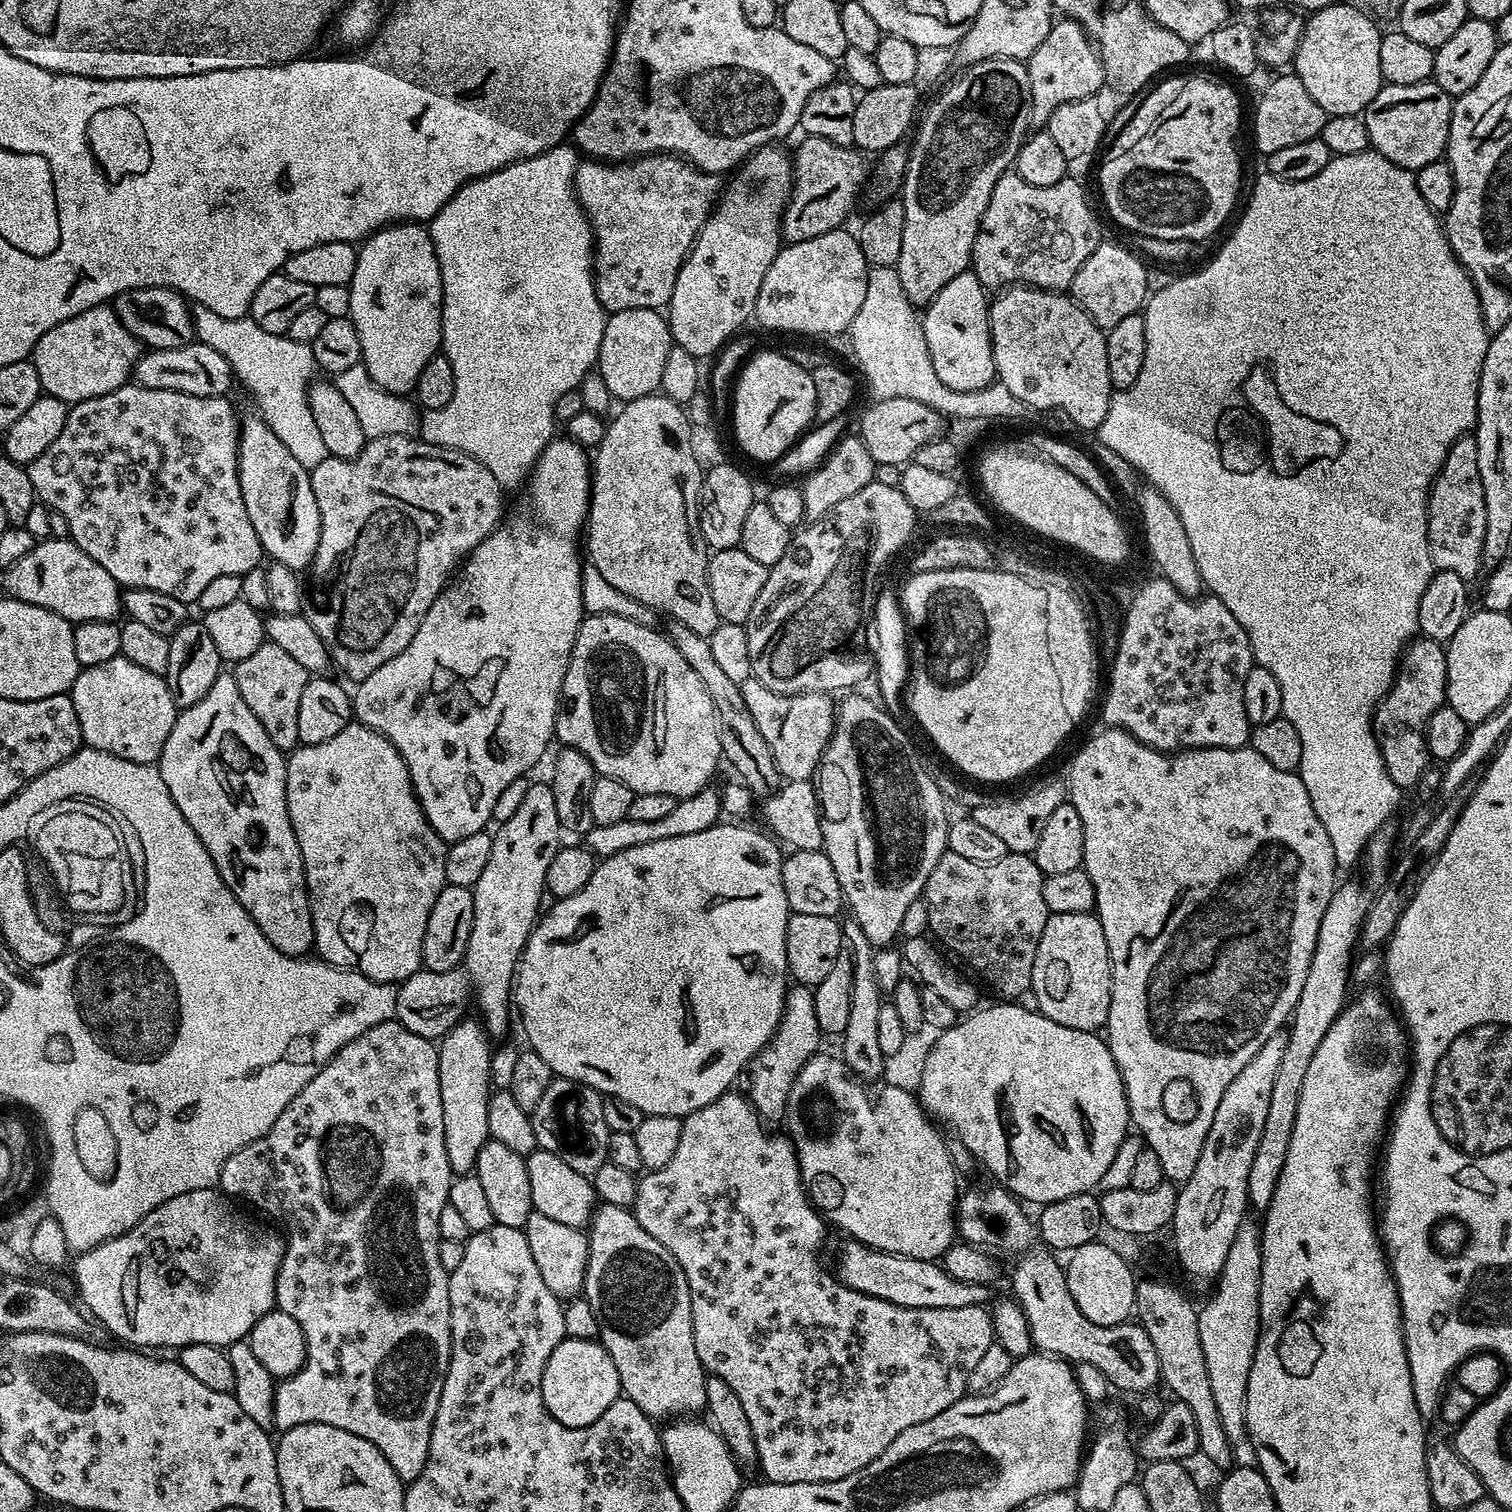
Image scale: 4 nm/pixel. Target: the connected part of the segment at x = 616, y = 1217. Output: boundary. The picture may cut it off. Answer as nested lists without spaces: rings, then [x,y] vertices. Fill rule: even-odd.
[[[601,1203],[592,1213],[588,1238],[588,1261],[584,1279],[583,1299],[590,1302],[600,1327],[599,1343],[604,1345],[618,1370],[621,1393],[647,1416],[684,1416],[687,1412],[703,1413],[706,1408],[704,1364],[694,1350],[692,1333],[692,1291],[682,1274],[682,1266],[662,1246],[650,1238],[627,1207]]]

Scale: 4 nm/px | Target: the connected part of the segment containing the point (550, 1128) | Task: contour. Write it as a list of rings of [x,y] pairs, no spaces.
[[[553,1078],[542,1094],[542,1102],[530,1113],[535,1143],[550,1154],[558,1154],[578,1174],[593,1177],[608,1159],[608,1127],[602,1114],[605,1097],[577,1080]]]

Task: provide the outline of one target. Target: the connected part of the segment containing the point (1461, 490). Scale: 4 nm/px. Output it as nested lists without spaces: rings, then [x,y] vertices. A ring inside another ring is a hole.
[[[1475,435],[1459,436],[1450,446],[1440,472],[1432,481],[1428,498],[1426,546],[1433,565],[1441,572],[1458,574],[1472,582],[1482,572],[1482,546],[1486,538],[1486,494],[1482,490],[1482,474],[1478,474],[1478,446]]]

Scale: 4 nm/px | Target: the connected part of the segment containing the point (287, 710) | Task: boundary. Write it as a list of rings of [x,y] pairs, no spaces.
[[[265,642],[250,654],[250,658],[242,658],[235,661],[234,675],[238,682],[238,690],[242,693],[242,699],[246,706],[250,706],[250,711],[254,713],[254,718],[262,722],[262,730],[270,734],[270,742],[278,746],[280,751],[288,754],[300,744],[298,738],[298,702],[302,699],[302,690],[308,685],[310,673],[282,646],[271,642]]]

